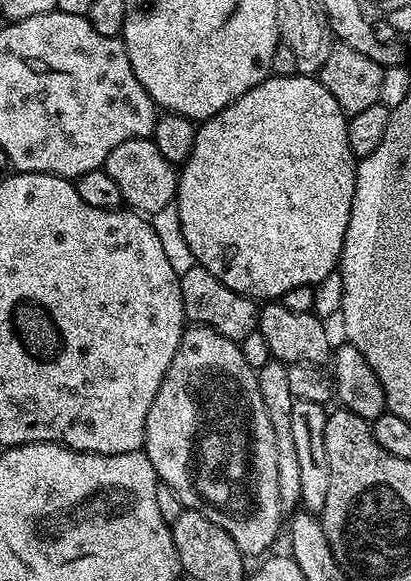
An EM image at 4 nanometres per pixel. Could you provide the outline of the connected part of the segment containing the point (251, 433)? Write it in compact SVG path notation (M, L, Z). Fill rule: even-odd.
M200 325L186 326L181 334L179 349L175 349L175 357L171 361L171 369L167 369L167 377L163 377L163 385L159 385L159 393L155 393L155 401L151 401L151 409L147 409L147 421L145 422L145 441L143 444L145 455L151 461L160 482L171 485L175 489L175 497L179 497L182 508L203 513L215 525L219 525L239 545L242 555L264 556L270 550L269 546L277 539L277 534L283 531L283 512L279 501L279 468L275 450L275 429L271 429L271 421L267 417L267 409L263 409L263 397L259 397L259 381L257 373L247 365L243 358L241 344L236 339L223 337L223 333L215 333L215 329Z

